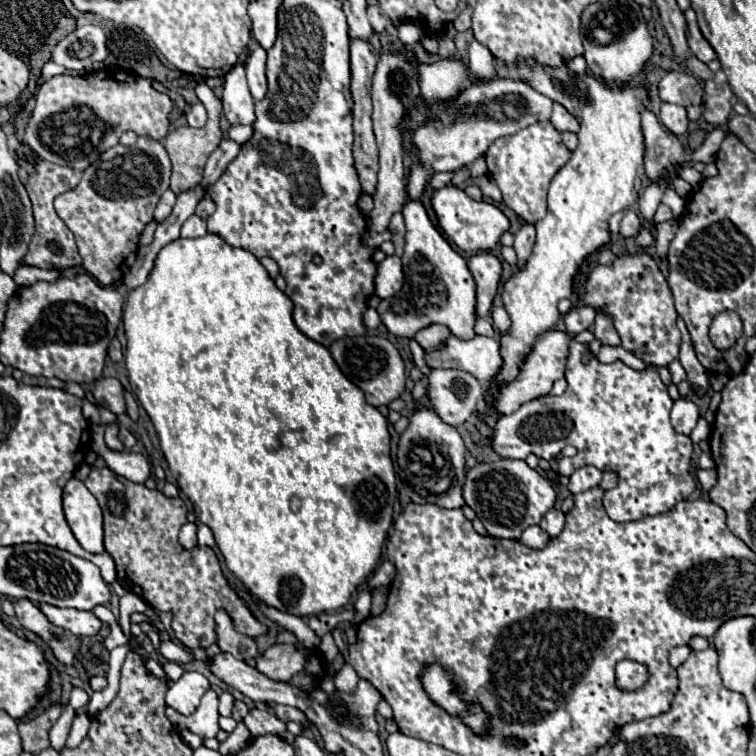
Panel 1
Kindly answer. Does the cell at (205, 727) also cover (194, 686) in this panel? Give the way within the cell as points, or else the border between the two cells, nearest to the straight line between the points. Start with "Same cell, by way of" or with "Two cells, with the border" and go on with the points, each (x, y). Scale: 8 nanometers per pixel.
Two cells, with the border (187, 716), (195, 712), (195, 709), (197, 709), (197, 707), (199, 706), (201, 699), (205, 696), (205, 693), (211, 688)

